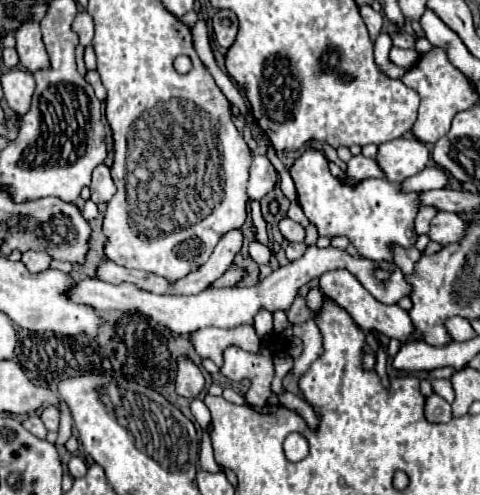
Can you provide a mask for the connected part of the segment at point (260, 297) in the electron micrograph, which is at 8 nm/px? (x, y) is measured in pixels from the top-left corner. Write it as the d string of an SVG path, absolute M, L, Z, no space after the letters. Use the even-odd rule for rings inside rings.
M310 245L298 261L278 267L262 283L256 283L254 287L240 287L240 289L238 287L234 287L234 289L208 287L200 295L162 297L162 295L152 295L152 293L140 291L138 287L134 287L130 283L110 285L110 283L98 281L98 279L80 279L78 285L74 285L74 289L70 289L70 297L74 297L74 301L78 301L80 305L90 305L92 309L98 309L98 311L108 311L108 309L138 311L138 313L154 319L156 323L172 329L174 333L194 333L204 327L238 327L242 323L252 323L252 319L260 307L264 307L268 311L276 311L276 309L288 311L298 289L304 283L318 279L322 273L334 271L334 269L350 271L362 283L362 287L366 287L382 303L392 305L392 303L400 301L402 297L406 297L410 291L408 283L404 281L402 271L396 265L386 265L386 269L390 269L390 277L386 281L378 281L374 277L374 269L370 269L370 261L362 261L362 257L350 255L344 249L336 249L336 247L320 249L316 245Z

